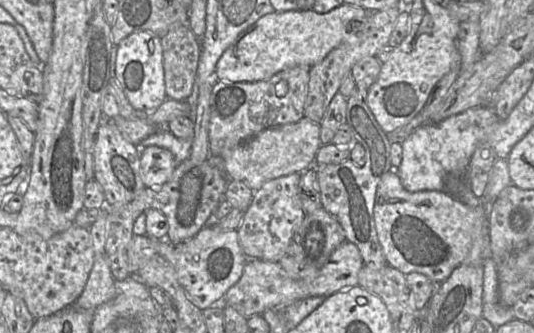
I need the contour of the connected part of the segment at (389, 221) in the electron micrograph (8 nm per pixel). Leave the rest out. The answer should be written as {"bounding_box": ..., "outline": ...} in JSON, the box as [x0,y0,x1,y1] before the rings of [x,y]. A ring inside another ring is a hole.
{"bounding_box":[373,159,511,285],"outline":[[[498,159],[490,171],[482,198],[483,203],[471,207],[446,192],[409,192],[402,186],[397,173],[394,170],[388,171],[378,184],[373,211],[378,240],[387,263],[404,275],[412,272],[420,273],[428,277],[435,285],[447,280],[452,272],[461,265],[483,266],[485,260],[491,257],[488,208],[501,191],[511,185],[507,160]]]}

